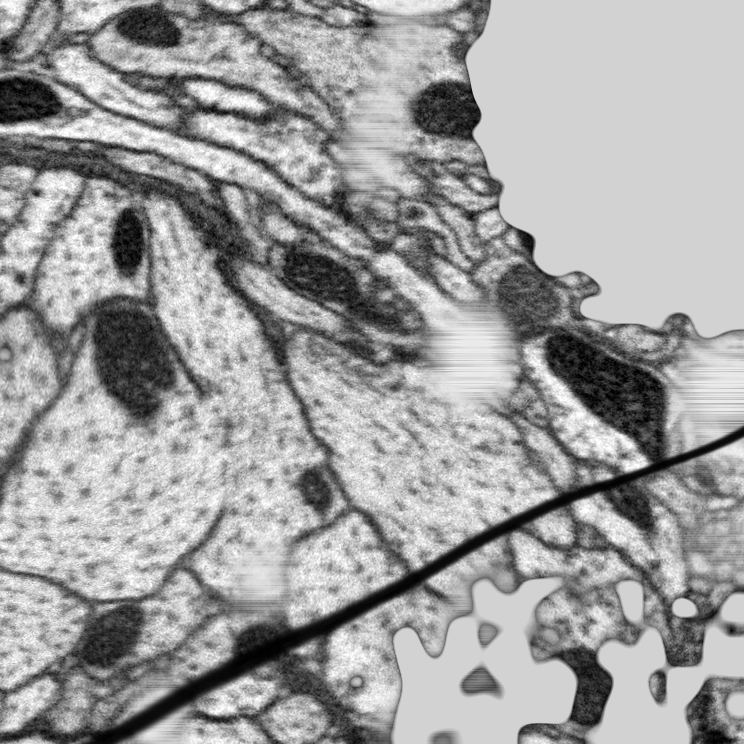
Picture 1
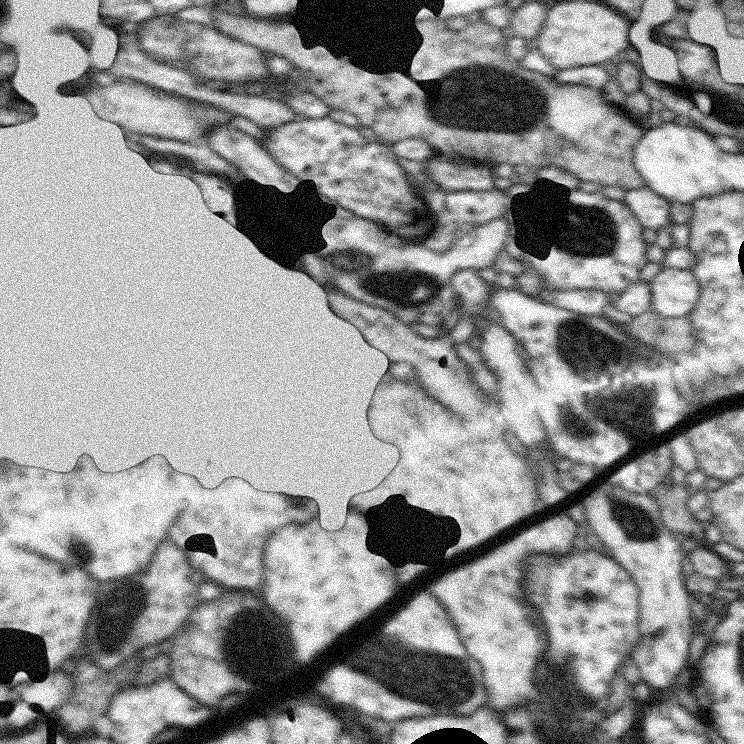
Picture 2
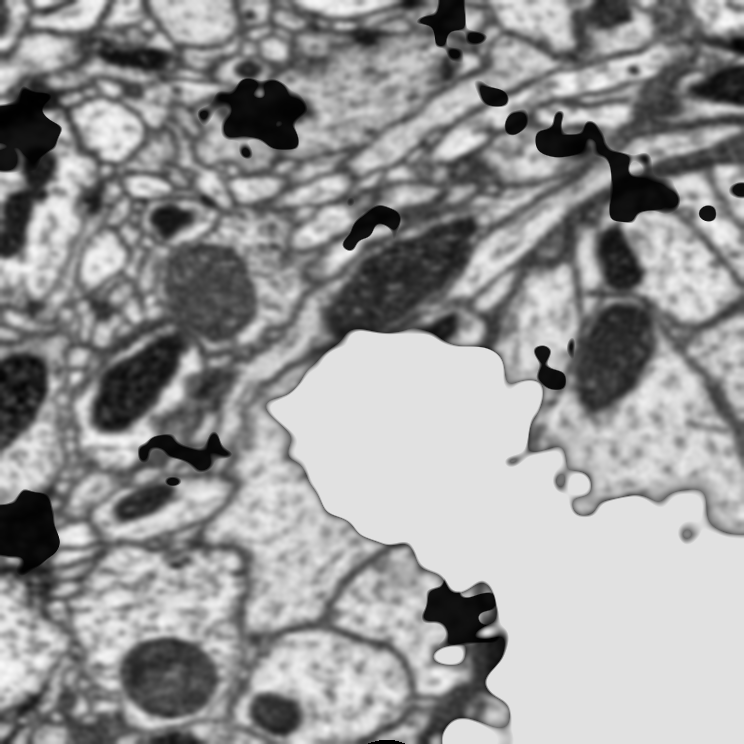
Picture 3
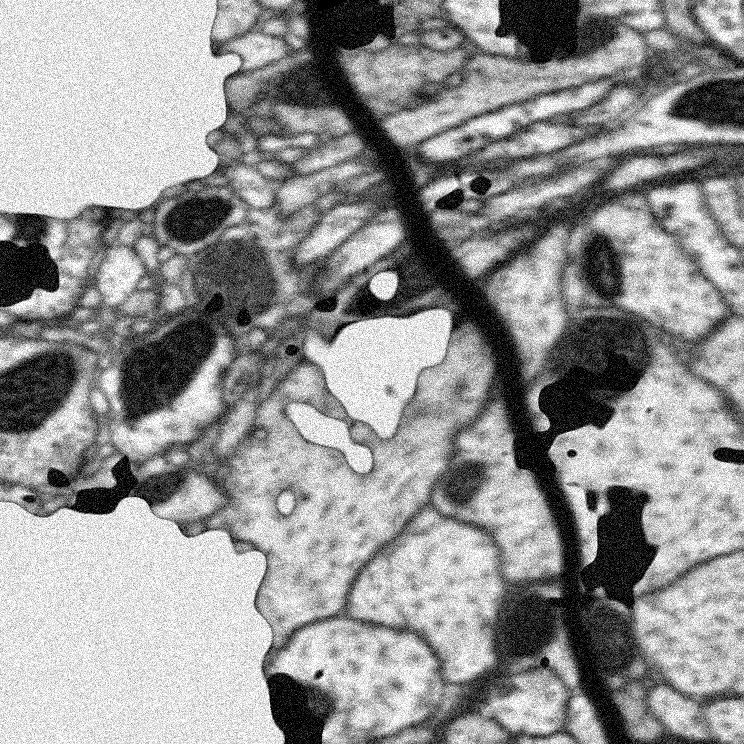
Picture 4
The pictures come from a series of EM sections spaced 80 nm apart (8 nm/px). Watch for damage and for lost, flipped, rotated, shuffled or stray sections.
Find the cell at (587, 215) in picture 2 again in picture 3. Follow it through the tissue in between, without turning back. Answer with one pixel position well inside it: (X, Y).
(176, 221)

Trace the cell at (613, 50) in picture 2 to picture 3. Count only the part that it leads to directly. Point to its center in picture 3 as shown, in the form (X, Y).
(194, 10)

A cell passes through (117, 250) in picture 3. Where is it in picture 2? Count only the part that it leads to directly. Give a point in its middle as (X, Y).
(674, 292)

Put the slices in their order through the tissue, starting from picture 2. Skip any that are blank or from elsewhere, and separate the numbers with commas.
2, 1, 4, 3

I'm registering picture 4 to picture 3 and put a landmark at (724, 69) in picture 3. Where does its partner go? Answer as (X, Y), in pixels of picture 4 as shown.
(724, 86)

